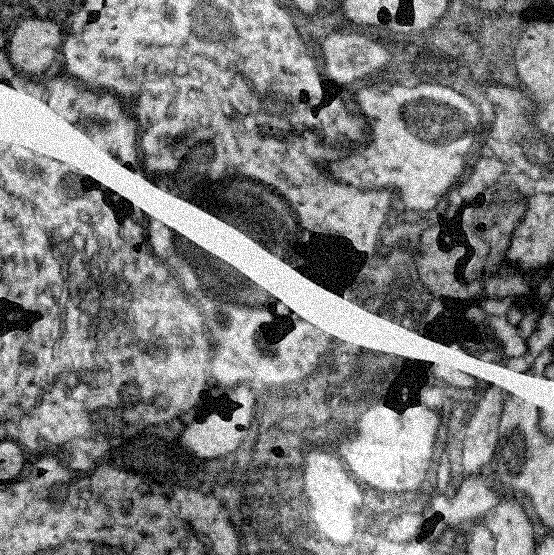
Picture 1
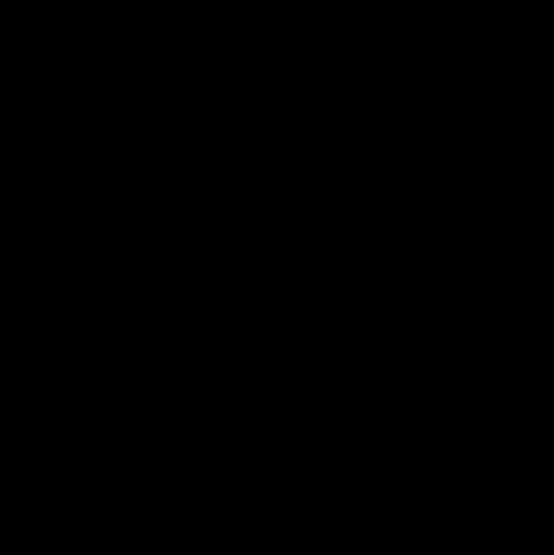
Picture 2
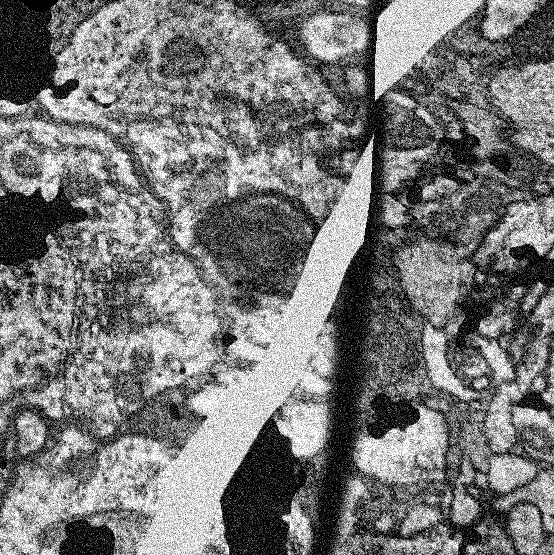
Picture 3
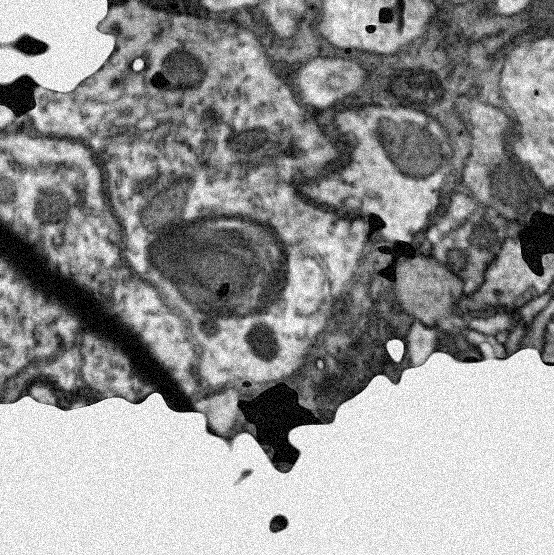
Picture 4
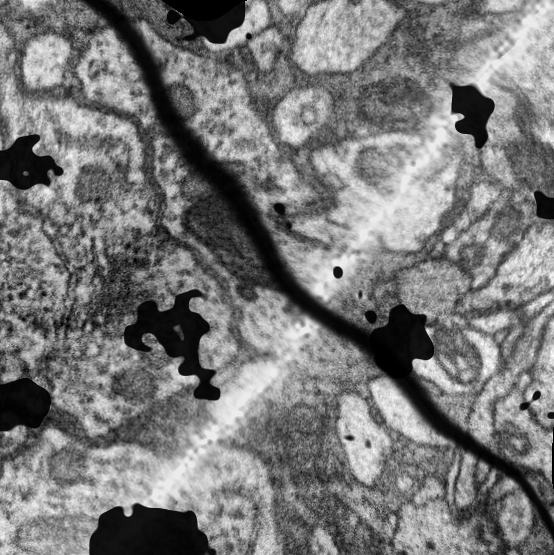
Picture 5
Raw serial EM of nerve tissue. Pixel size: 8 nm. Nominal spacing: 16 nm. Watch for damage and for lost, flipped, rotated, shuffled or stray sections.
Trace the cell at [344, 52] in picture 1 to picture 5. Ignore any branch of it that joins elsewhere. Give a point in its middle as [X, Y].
[296, 118]

